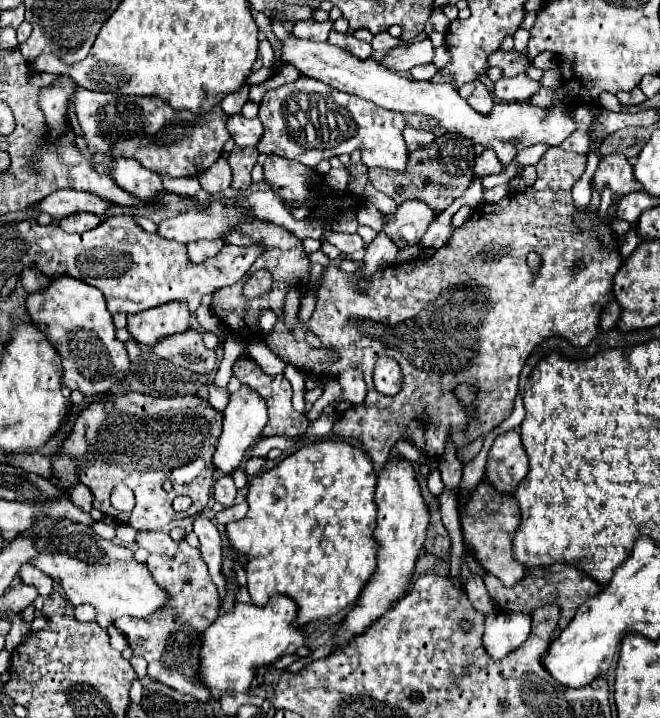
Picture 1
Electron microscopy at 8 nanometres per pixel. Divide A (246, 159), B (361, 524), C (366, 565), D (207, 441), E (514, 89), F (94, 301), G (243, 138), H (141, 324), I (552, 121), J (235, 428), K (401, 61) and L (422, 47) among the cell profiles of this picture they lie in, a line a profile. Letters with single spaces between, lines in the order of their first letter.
A
B C
D
E
F
G
H
I
J
K L

